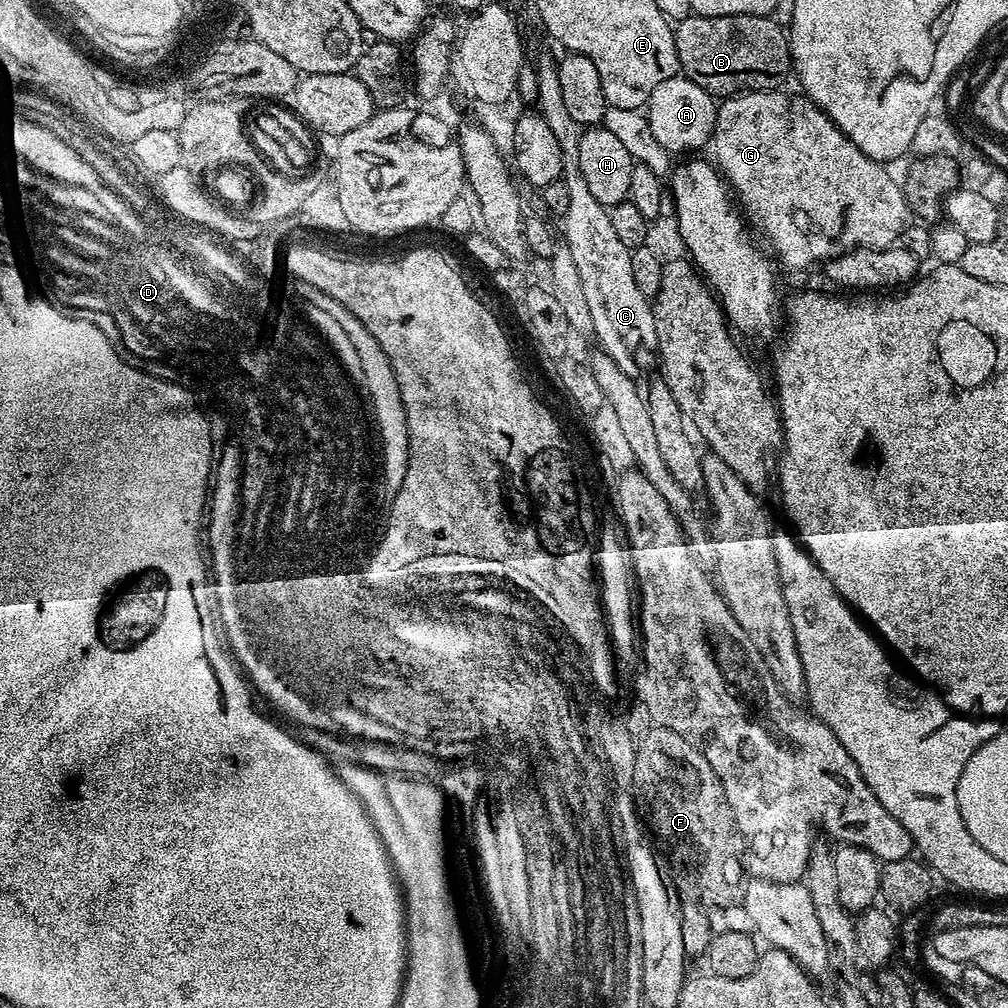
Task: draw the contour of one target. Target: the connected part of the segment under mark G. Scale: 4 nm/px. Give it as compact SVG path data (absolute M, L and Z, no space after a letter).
M773 90L771 92L737 92L735 96L721 99L718 104L717 120L714 122L710 141L710 149L712 148L713 156L711 156L711 159L715 162L719 171L730 185L731 191L734 193L743 215L747 217L751 223L753 220L753 222L764 231L765 238L772 243L773 249L771 248L771 251L774 253L775 259L779 261L781 265L784 263L788 268L808 268L811 264L816 263L819 265L821 262L834 260L837 256L847 256L856 248L893 247L893 245L899 241L896 239L898 239L899 236L901 239L901 237L905 235L906 229L910 224L910 219L908 220L908 216L910 217L910 205L901 181L899 184L899 182L884 169L887 167L885 167L881 161L872 160L866 154L862 154L862 150L858 150L858 146L854 146L854 142L846 136L842 129L840 129L813 100L809 100L808 97L803 94L791 96L790 93L784 91L785 90Z

